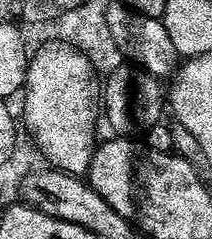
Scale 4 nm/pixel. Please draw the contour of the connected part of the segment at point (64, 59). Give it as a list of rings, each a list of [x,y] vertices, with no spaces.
[[[49,42],[40,45],[30,55],[22,113],[27,117],[27,126],[31,129],[31,138],[35,141],[32,143],[54,169],[76,176],[86,175],[90,171],[91,158],[97,145],[95,122],[101,118],[101,78],[91,61],[77,47],[71,43]]]

